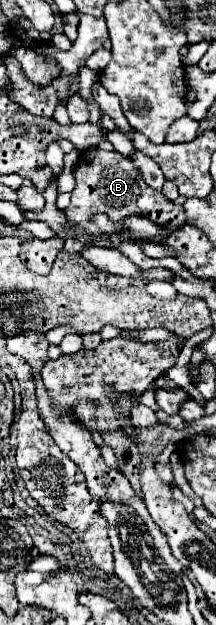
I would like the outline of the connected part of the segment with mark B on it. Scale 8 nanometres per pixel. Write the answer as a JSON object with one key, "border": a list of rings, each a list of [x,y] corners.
{"border":[[[96,147],[84,151],[80,155],[80,163],[76,167],[74,177],[76,177],[76,187],[70,193],[72,203],[66,209],[66,215],[72,223],[84,227],[90,235],[94,235],[96,237],[94,243],[98,247],[104,247],[104,237],[90,221],[90,215],[96,211],[106,213],[116,223],[128,215],[144,215],[162,227],[160,237],[170,235],[174,229],[178,229],[186,221],[182,205],[176,205],[174,201],[166,199],[162,191],[154,191],[152,187],[148,187],[140,175],[140,171],[134,167],[132,159],[124,157],[116,151],[100,151]]]}

